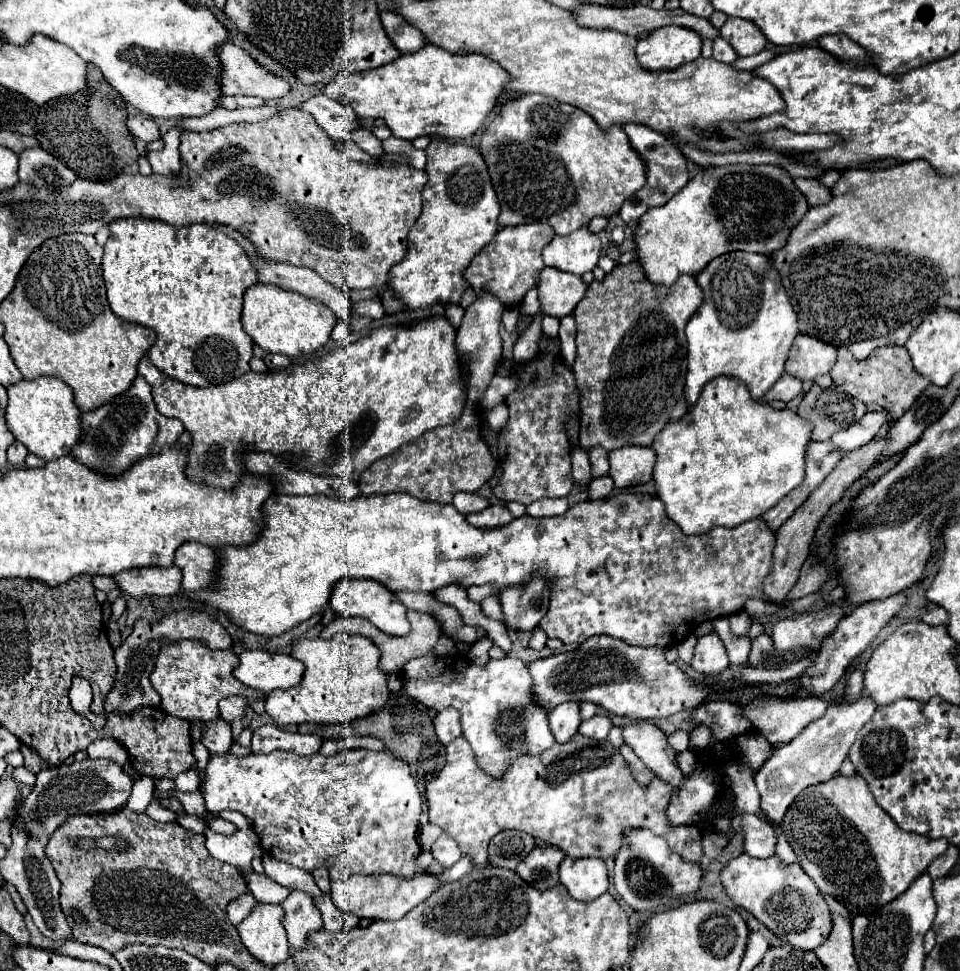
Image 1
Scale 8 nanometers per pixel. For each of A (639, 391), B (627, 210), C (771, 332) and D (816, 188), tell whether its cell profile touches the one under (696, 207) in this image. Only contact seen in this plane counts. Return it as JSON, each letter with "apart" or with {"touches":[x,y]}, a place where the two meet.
{"A":{"touches":[659,282]},"B":{"touches":[664,203]},"C":{"touches":[713,259]},"D":{"touches":[801,193]}}

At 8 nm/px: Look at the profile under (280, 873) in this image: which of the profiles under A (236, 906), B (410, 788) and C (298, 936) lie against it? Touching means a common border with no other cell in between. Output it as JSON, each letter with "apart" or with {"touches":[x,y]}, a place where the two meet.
{"A":"apart","B":{"touches":[286,861]},"C":{"touches":[303,890]}}

